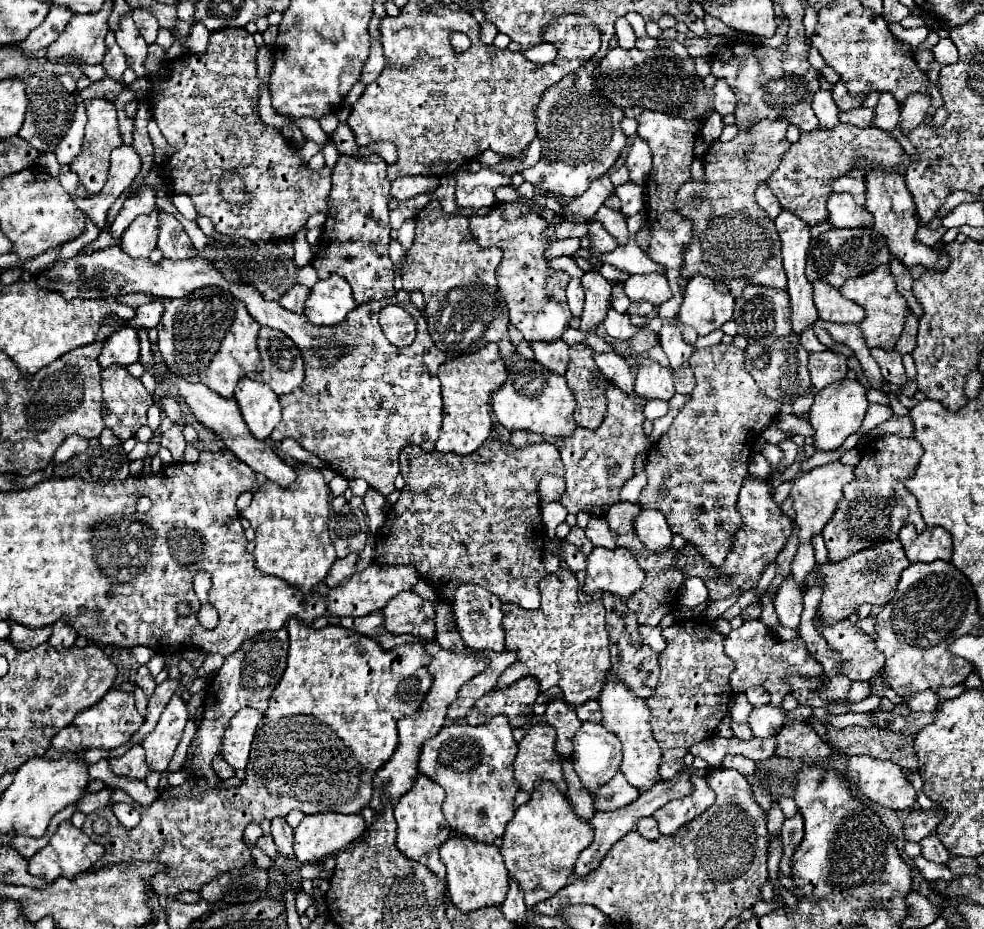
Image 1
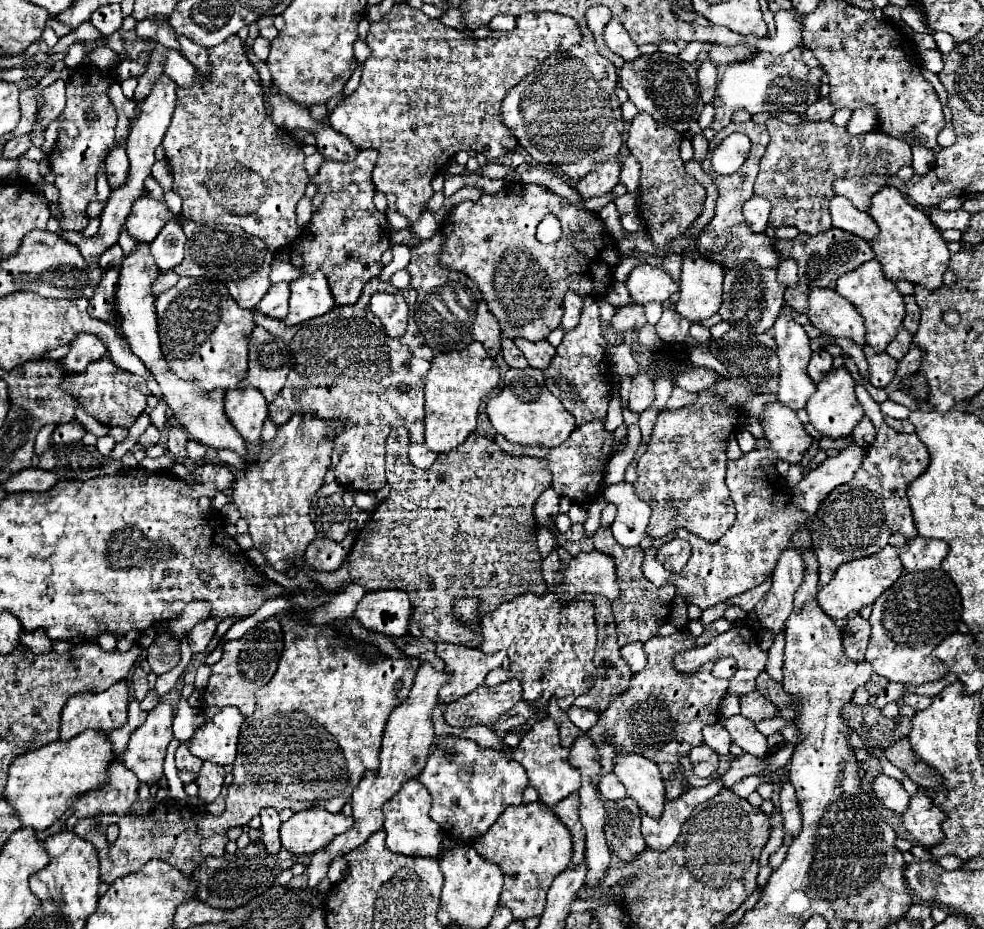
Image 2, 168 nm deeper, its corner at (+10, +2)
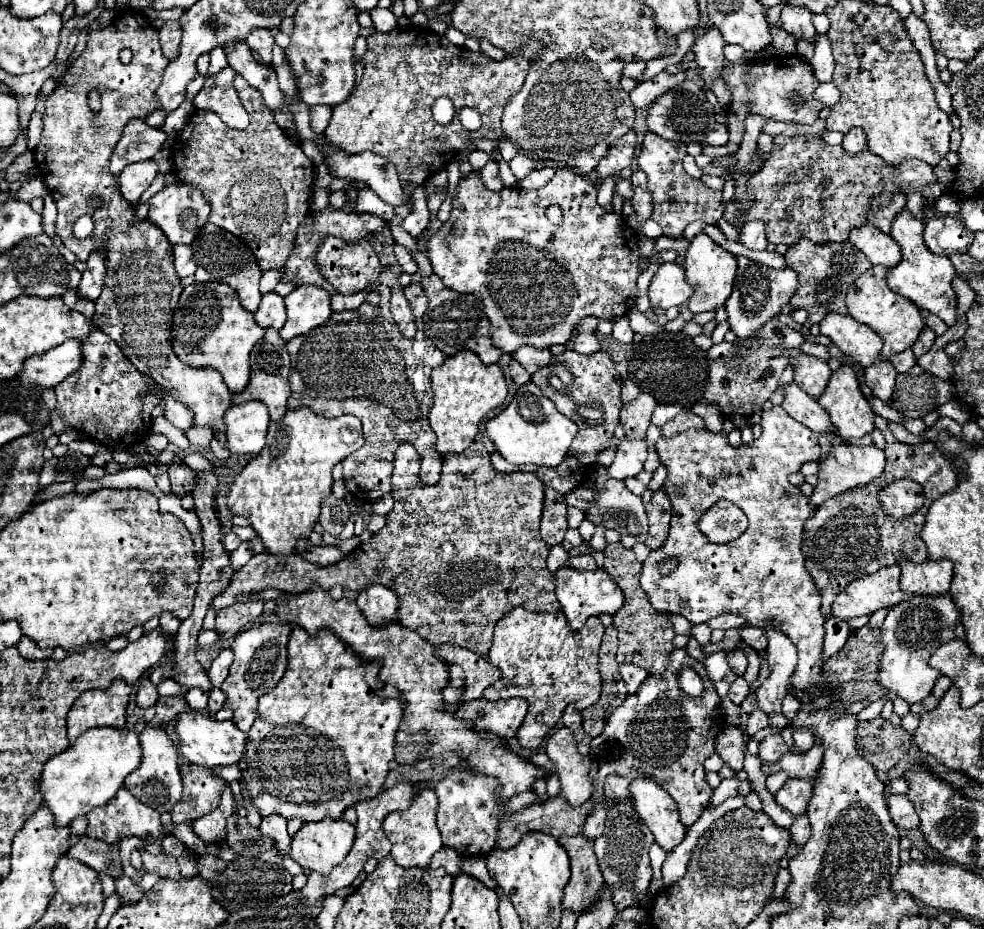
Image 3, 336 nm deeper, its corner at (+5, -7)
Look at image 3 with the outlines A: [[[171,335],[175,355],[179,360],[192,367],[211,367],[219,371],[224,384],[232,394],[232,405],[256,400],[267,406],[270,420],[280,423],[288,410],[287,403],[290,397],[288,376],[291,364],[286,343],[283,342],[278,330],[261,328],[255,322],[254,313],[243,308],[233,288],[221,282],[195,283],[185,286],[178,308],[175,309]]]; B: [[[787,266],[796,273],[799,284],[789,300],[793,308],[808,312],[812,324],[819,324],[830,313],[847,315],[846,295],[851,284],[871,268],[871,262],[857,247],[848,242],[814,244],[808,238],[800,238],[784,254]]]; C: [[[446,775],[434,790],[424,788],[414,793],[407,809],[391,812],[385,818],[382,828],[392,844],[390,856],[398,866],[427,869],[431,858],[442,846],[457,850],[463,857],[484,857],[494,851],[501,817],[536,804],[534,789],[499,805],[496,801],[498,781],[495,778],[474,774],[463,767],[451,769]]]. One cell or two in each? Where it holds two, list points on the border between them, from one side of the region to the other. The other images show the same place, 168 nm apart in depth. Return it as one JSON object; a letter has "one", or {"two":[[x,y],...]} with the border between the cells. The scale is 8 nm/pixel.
{"A":{"two":[[266,329],[260,340],[249,352],[249,376],[246,385],[232,395]]},"B":"one","C":{"two":[[434,790],[437,798],[435,824],[443,845]]}}

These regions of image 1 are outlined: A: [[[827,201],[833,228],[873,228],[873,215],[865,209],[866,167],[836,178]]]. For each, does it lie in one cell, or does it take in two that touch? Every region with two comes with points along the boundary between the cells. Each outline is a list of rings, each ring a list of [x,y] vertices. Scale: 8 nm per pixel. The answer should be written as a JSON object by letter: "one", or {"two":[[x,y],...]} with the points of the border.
{"A":{"two":[[833,192],[847,192],[858,204],[864,206]]}}

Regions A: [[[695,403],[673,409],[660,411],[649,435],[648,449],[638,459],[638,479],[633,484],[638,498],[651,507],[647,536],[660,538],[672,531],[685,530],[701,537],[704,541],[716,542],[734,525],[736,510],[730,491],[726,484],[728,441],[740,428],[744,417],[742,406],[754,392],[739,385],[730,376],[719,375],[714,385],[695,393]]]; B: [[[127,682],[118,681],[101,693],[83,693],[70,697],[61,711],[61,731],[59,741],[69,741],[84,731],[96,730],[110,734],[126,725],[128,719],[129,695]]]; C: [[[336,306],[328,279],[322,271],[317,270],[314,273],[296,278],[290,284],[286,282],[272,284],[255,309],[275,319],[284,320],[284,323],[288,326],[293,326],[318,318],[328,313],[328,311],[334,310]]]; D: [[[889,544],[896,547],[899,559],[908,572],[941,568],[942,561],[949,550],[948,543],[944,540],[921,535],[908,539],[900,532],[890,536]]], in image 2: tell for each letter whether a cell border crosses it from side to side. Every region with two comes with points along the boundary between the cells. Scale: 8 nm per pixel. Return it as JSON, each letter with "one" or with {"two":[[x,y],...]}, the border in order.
{"A":"one","B":"one","C":{"two":[[289,284],[288,309],[284,319]]},"D":"one"}

